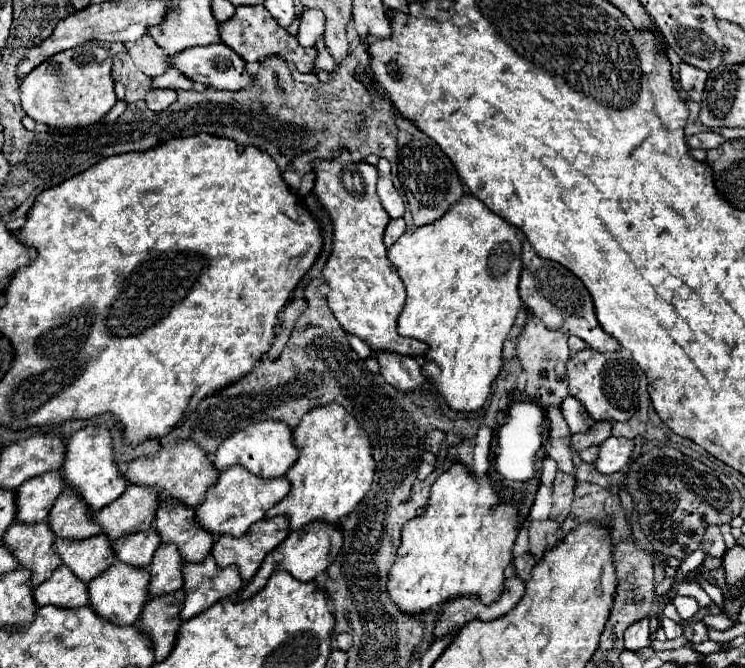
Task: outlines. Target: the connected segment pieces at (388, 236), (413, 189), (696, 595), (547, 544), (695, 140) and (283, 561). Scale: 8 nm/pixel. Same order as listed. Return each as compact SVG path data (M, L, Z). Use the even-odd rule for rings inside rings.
M394 218L394 220L390 220L388 226L386 226L386 232L384 232L384 244L390 248L404 232L406 232L406 222L404 222L404 218Z
M394 112L394 120L398 126L398 178L408 202L408 208L414 216L414 226L432 224L442 218L450 206L454 206L464 196L464 186L450 162L450 158L442 152L442 148L428 138L422 130L418 130L410 120L402 118Z
M684 578L684 580L674 580L672 588L676 590L676 596L692 596L692 598L700 604L700 608L708 608L708 606L712 604L710 596L700 588L698 582L692 582L692 580L688 580L688 578Z
M542 520L542 522L532 522L530 528L530 548L528 552L534 554L536 558L542 558L548 548L554 548L560 540L560 524L554 520Z
M702 132L702 134L694 134L688 138L690 148L702 148L702 150L718 148L722 142L724 142L724 138L718 132Z
M316 522L316 524L308 524L308 526L300 528L300 530L290 532L290 536L284 542L286 542L286 548L280 546L272 554L266 556L266 560L260 566L260 570L252 578L252 582L248 582L238 592L238 600L248 600L252 594L256 594L258 590L262 590L274 570L286 570L288 574L292 574L300 582L312 582L320 572L324 572L334 562L336 554L340 552L340 546L342 546L342 534L340 534L338 526Z

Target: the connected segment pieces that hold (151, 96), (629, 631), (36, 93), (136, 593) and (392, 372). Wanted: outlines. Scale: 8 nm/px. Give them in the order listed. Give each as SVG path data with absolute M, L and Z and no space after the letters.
M170 88L168 90L150 90L146 94L146 104L154 112L166 110L174 100L176 100L176 90L170 90Z
M648 618L638 620L636 624L630 624L624 632L624 642L628 650L642 650L650 644L650 630L648 630Z
M94 42L50 56L40 66L36 66L20 84L20 102L24 112L34 122L52 128L80 128L100 122L118 100L114 94L110 66L112 60L108 52Z
M116 562L112 564L106 572L96 576L92 582L88 582L88 596L90 596L90 606L98 614L98 618L112 622L116 626L130 626L138 620L140 610L144 602L148 600L148 570L142 568L132 568L128 564Z
M376 352L380 374L400 392L410 392L426 382L420 374L420 364L412 356L396 356L396 352Z

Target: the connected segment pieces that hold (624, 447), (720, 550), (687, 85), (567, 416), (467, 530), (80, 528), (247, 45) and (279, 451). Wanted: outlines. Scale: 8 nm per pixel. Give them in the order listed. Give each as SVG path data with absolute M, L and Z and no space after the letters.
M608 438L604 444L600 444L600 454L596 464L596 470L602 474L612 474L618 470L626 470L628 462L634 454L634 442L628 438Z
M708 526L706 532L704 532L704 540L700 542L700 548L704 550L706 556L716 556L716 558L722 558L724 556L724 538L722 538L722 532L718 526Z
M680 62L678 74L680 74L680 86L688 92L690 100L700 102L702 100L702 92L704 92L704 82L708 78L708 72L704 72L700 68L692 68L690 64Z
M568 396L562 402L562 416L568 422L570 432L584 432L594 424L594 420L588 416L586 408L574 396Z
M454 464L448 472L444 472L442 476L438 476L438 480L432 484L432 494L430 494L430 500L428 500L428 508L422 516L416 516L412 518L410 522L404 524L402 528L402 542L400 542L400 548L396 552L396 560L390 568L390 576L388 576L388 596L390 600L400 608L400 612L408 614L408 616L416 616L416 614L422 614L422 612L428 612L432 608L438 608L442 606L444 602L450 602L452 598L460 598L460 596L474 596L478 598L484 606L496 602L502 594L502 586L504 586L504 570L506 566L512 562L512 544L518 536L518 522L516 522L516 516L518 516L518 508L512 506L510 502L502 500L494 490L492 490L492 482L490 478L482 478L482 480L476 480L462 464Z
M70 488L56 498L46 522L56 538L84 540L100 534L100 526L92 520L88 508Z
M258 4L258 6L238 6L236 14L228 22L220 24L220 36L222 36L222 42L226 46L230 46L236 54L240 54L246 62L262 62L268 56L280 56L280 58L292 62L296 66L296 70L302 72L302 74L312 72L314 60L318 56L316 48L300 46L298 40L294 36L290 36L286 28L278 26L276 20L272 18L272 14L262 4Z
M256 422L250 424L248 428L232 434L230 438L226 438L216 454L214 454L214 468L218 472L230 468L230 466L244 466L248 472L252 472L254 476L260 478L280 478L286 474L286 470L296 462L298 458L298 450L292 444L292 430L288 426L284 426L284 422Z

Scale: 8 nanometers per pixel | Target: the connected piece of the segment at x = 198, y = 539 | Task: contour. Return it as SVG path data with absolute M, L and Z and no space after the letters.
M162 502L156 510L152 528L164 544L176 544L184 562L200 564L212 548L214 536L194 522L194 510L178 502Z

